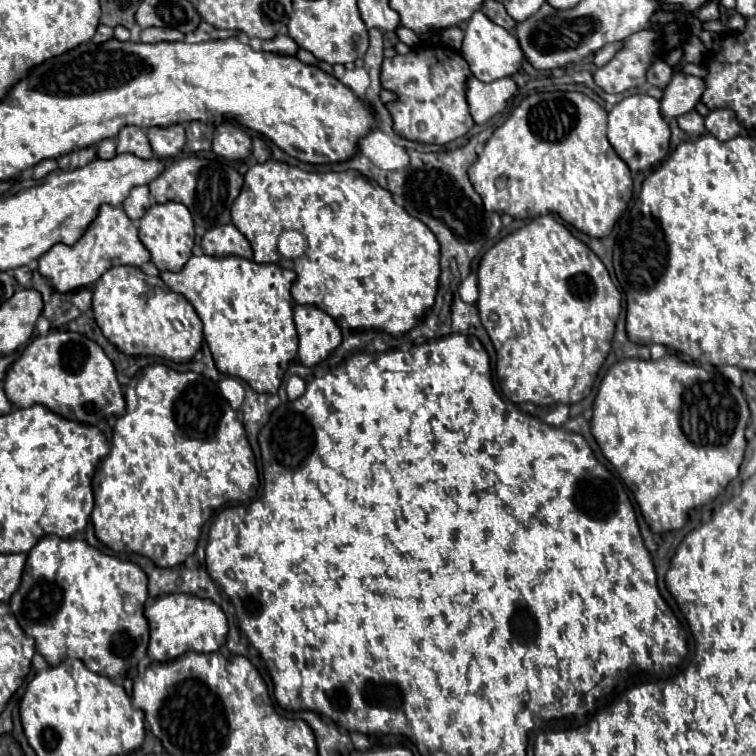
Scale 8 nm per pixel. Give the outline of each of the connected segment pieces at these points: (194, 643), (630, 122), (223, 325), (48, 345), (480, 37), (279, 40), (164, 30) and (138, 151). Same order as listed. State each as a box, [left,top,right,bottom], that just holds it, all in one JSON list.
[[145,593,227,661],[607,93,671,171],[159,255,297,393],[3,329,125,425],[461,11,523,83],[261,35,299,55],[141,27,185,43],[117,125,153,159]]

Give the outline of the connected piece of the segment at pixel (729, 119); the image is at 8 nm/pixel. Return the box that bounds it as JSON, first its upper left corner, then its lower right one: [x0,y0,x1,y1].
[705,109,741,141]

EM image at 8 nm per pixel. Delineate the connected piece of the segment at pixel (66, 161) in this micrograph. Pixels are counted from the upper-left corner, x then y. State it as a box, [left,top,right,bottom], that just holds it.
[59,147,97,169]

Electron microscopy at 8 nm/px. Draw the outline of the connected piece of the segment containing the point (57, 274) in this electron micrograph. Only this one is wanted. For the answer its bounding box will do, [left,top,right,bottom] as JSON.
[37,205,151,293]

